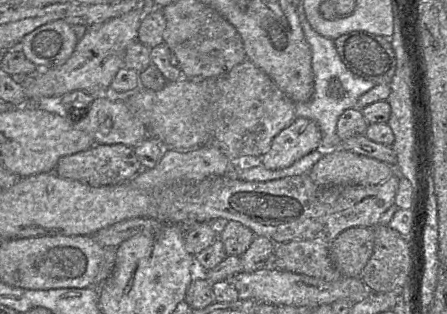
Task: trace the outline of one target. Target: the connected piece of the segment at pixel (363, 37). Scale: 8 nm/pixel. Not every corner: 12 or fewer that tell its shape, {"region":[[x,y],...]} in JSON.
{"region":[[352,31],[333,40],[356,76],[390,84],[391,38]]}

